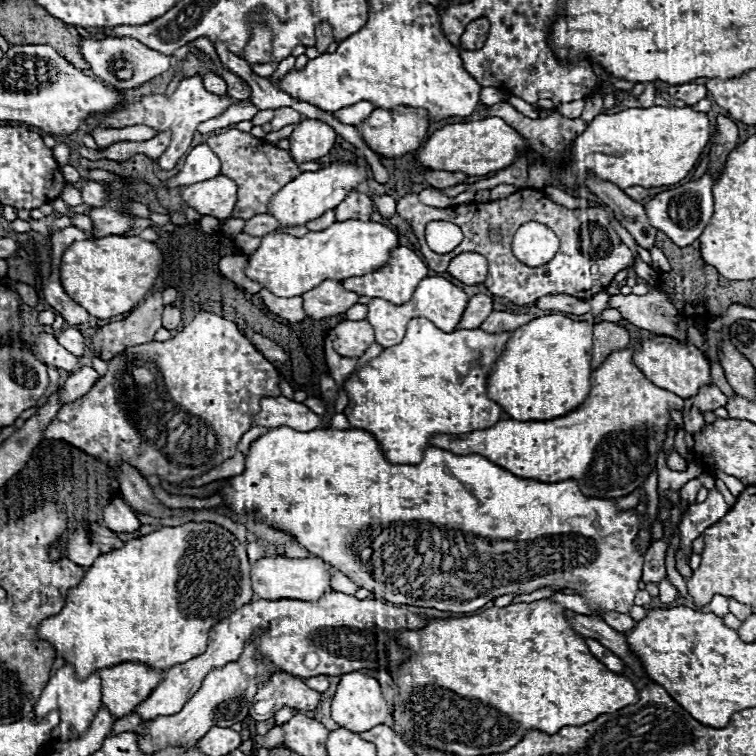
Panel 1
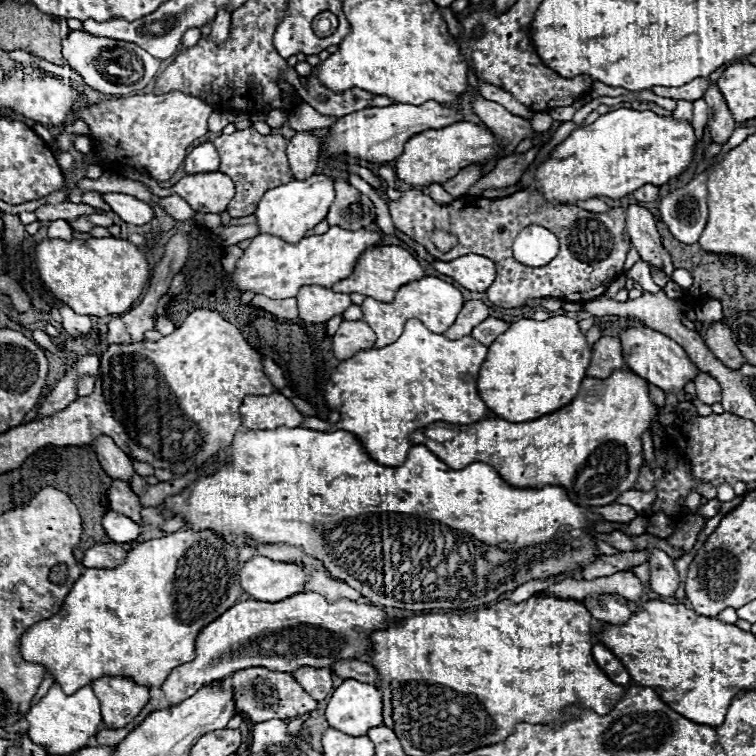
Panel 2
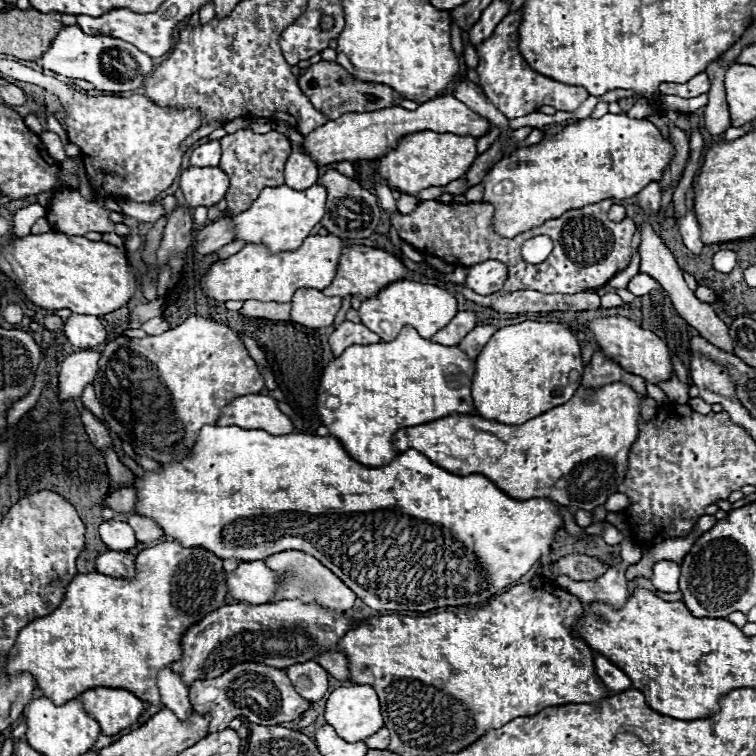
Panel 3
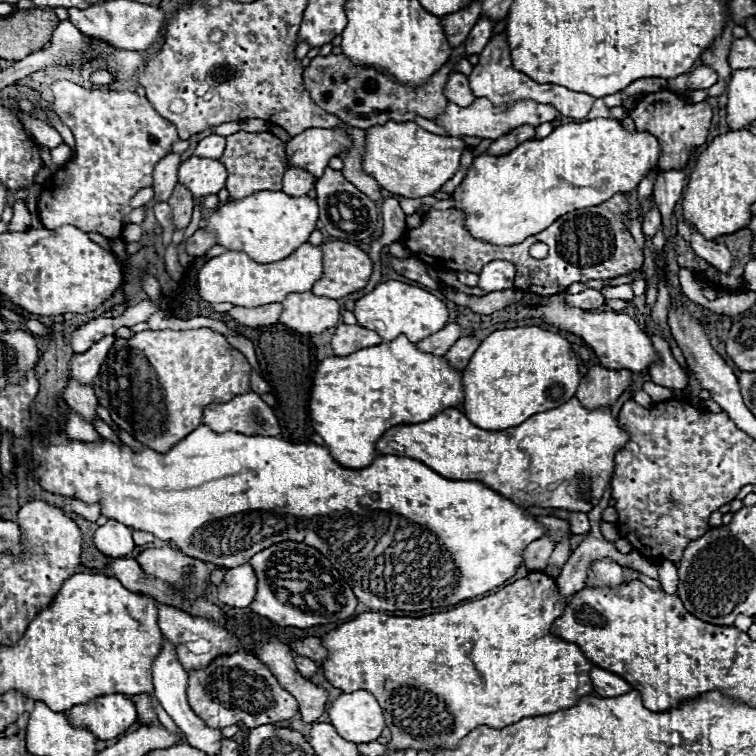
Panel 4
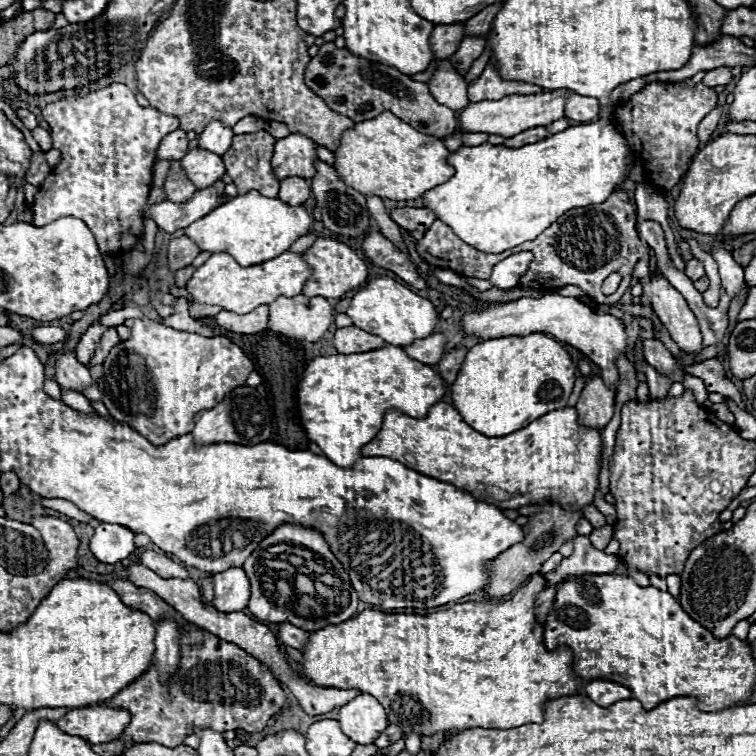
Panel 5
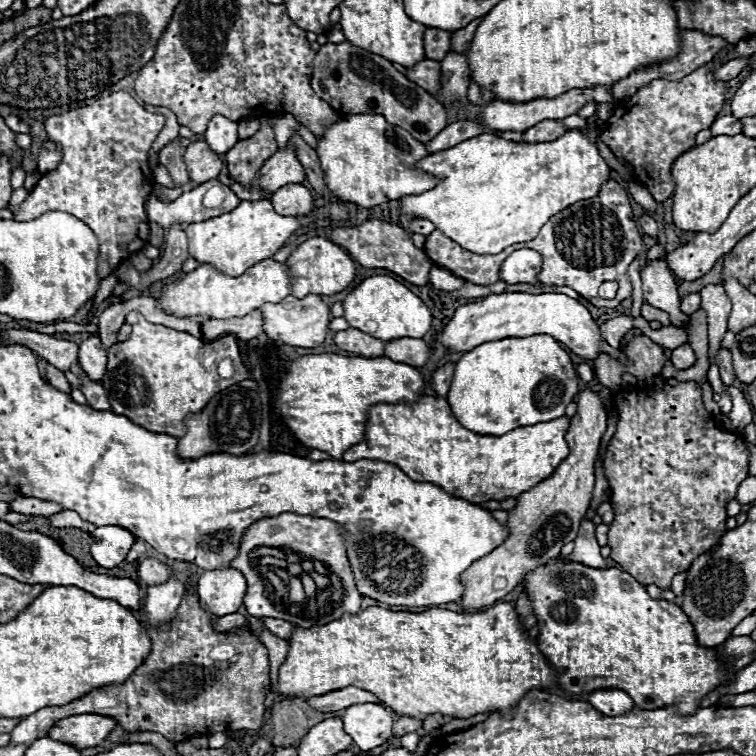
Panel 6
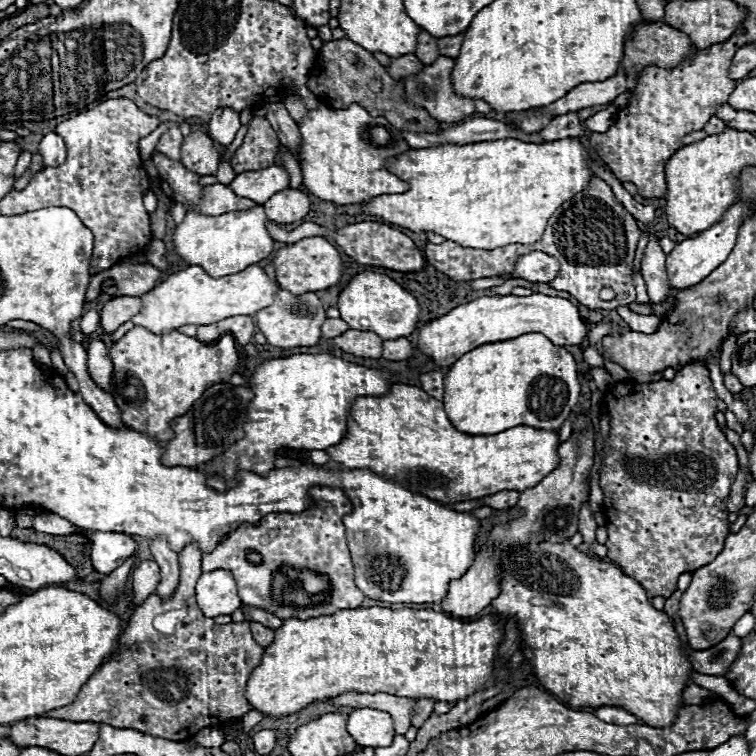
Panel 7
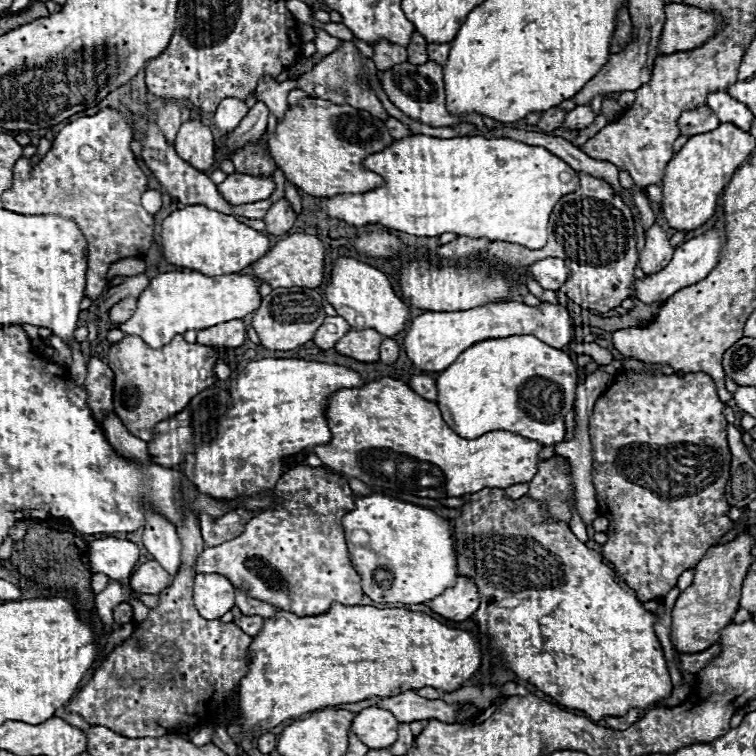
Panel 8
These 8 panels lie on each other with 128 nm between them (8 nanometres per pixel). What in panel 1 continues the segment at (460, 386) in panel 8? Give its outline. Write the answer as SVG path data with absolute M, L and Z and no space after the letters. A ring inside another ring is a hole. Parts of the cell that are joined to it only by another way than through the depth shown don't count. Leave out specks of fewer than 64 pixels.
M550 314L530 320L528 324L516 328L506 344L506 354L494 364L494 370L488 378L488 396L502 406L506 414L520 422L542 422L554 420L570 414L590 394L590 374L592 374L592 324L574 322L564 314Z

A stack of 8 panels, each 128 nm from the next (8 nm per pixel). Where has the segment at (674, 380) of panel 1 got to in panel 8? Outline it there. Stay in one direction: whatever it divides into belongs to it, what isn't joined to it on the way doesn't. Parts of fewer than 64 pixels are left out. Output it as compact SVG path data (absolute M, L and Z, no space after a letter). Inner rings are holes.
M516 300L488 302L470 310L426 312L414 318L404 336L404 348L416 368L442 372L454 362L454 358L458 358L458 354L462 354L462 350L474 346L474 342L484 342L486 338L508 338L510 334L534 334L548 346L564 348L576 338L576 326L564 304L540 302L540 306L528 306Z

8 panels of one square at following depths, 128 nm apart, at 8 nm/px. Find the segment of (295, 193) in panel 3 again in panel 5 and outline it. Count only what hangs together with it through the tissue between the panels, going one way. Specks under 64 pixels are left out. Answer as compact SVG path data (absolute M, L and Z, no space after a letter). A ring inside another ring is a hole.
M250 190L248 194L234 196L230 202L220 204L204 218L192 222L186 228L186 236L194 238L202 252L224 252L240 266L252 266L284 254L298 238L310 232L310 226L312 218L304 206L288 206L278 198L266 198L256 190Z

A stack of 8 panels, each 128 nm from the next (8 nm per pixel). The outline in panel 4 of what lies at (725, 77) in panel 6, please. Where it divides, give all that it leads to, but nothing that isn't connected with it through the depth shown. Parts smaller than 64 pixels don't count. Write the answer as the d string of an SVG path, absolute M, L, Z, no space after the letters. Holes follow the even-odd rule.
M698 66L690 76L688 76L688 88L690 90L708 90L712 84L718 82L718 76L714 70L708 66Z

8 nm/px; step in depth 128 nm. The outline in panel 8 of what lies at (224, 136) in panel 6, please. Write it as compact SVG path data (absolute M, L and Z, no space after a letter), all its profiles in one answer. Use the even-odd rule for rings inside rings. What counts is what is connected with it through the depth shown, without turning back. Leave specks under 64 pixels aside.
M224 98L218 104L218 110L214 112L214 124L222 134L230 134L234 128L238 128L238 124L246 116L246 112L248 112L248 106L242 100Z

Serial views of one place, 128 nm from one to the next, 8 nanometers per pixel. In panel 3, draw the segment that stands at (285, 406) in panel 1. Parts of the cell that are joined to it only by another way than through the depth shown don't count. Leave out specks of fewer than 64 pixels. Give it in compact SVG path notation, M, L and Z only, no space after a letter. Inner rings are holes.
M246 394L230 402L218 420L218 426L240 426L248 430L266 430L274 436L294 430L290 418L278 408L278 400L264 394Z

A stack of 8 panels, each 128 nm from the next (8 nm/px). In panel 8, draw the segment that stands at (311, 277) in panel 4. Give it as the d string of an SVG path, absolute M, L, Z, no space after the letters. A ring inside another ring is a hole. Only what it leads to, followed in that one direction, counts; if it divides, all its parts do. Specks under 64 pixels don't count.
M178 270L178 272L164 272L156 276L150 286L138 296L138 308L130 320L120 324L118 328L126 334L138 334L148 346L164 346L174 338L174 334L182 334L184 330L202 330L202 328L212 328L216 324L228 322L228 320L238 320L244 318L250 312L256 312L262 304L260 288L258 288L258 278L248 276L248 274L226 274L226 276L204 276L196 270Z

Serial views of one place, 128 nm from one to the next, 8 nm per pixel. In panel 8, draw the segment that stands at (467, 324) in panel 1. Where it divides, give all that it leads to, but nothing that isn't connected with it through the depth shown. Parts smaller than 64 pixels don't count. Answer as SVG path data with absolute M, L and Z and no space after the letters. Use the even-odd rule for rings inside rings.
M386 338L386 340L382 342L382 346L380 346L380 360L382 360L384 364L394 364L396 358L398 358L398 354L400 354L398 342L392 340L392 338Z

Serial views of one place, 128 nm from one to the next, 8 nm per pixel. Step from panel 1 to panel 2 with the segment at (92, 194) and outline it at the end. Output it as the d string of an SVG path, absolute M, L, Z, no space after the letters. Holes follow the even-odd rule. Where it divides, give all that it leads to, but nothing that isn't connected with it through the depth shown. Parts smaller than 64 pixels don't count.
M100 194L102 200L128 224L146 224L154 218L154 210L150 204L128 196L128 194Z

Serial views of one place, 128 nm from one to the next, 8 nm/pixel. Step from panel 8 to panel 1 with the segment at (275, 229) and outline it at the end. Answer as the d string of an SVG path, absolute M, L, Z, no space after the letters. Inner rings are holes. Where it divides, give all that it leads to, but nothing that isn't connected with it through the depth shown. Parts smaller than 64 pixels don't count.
M304 118L292 132L290 154L294 162L312 162L326 156L336 144L336 130L322 122Z

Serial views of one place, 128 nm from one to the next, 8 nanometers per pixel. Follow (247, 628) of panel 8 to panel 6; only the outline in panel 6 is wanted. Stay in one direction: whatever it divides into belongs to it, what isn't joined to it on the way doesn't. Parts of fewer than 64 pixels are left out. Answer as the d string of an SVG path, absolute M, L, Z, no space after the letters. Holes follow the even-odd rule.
M262 630L258 634L258 638L268 648L268 656L270 656L270 680L276 682L278 680L278 668L282 666L282 662L286 660L286 654L288 654L288 642L282 642L280 638L274 638L274 634L270 634L268 630Z

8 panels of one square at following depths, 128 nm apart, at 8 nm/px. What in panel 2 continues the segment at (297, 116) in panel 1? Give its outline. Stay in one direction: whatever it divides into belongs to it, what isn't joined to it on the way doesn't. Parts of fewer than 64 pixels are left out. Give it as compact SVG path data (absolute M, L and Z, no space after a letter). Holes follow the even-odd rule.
M272 110L272 112L268 114L268 118L266 118L266 124L268 124L270 128L280 128L286 120L288 120L288 112L286 112L286 110Z

